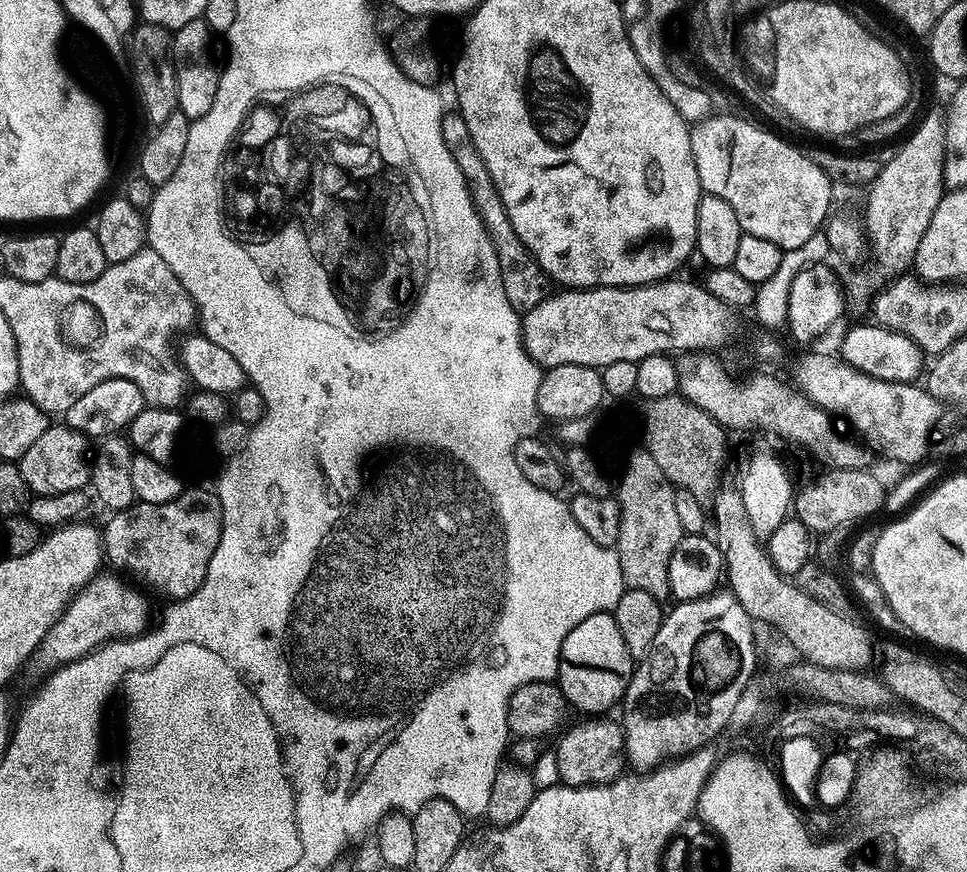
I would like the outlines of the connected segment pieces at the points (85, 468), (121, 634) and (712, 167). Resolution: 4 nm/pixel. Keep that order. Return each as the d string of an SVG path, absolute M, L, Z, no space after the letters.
M53 423L46 430L46 434L36 439L34 446L30 446L26 454L22 454L18 465L29 493L37 496L53 496L66 494L66 490L87 489L92 478L89 437L63 423Z
M97 575L76 595L62 618L46 634L42 648L48 651L50 659L55 662L76 660L109 640L137 636L149 625L148 604L135 592L136 588L128 582L123 584L119 575L104 575Z
M714 114L707 120L699 121L691 133L692 161L698 170L701 189L730 202L744 233L754 238L766 238L766 242L774 242L774 246L788 252L802 246L825 227L828 207L834 204L834 184L823 170L814 166L807 151L799 152L794 145L779 140L774 133L736 116Z

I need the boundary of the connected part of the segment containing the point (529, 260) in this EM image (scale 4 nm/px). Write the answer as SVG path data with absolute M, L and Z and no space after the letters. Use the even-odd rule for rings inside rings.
M445 111L442 134L448 153L454 154L454 162L458 162L458 170L462 170L462 176L466 178L474 206L492 239L498 256L498 270L502 270L502 287L506 289L506 298L510 298L510 306L514 306L514 310L521 314L534 310L534 306L538 306L550 294L549 278L542 266L538 266L536 257L524 245L522 238L514 234L514 222L510 222L510 214L506 214L506 206L502 206L502 194L498 194L490 170L486 168L486 162L474 146L474 138L470 138L466 118L462 118L459 111Z

